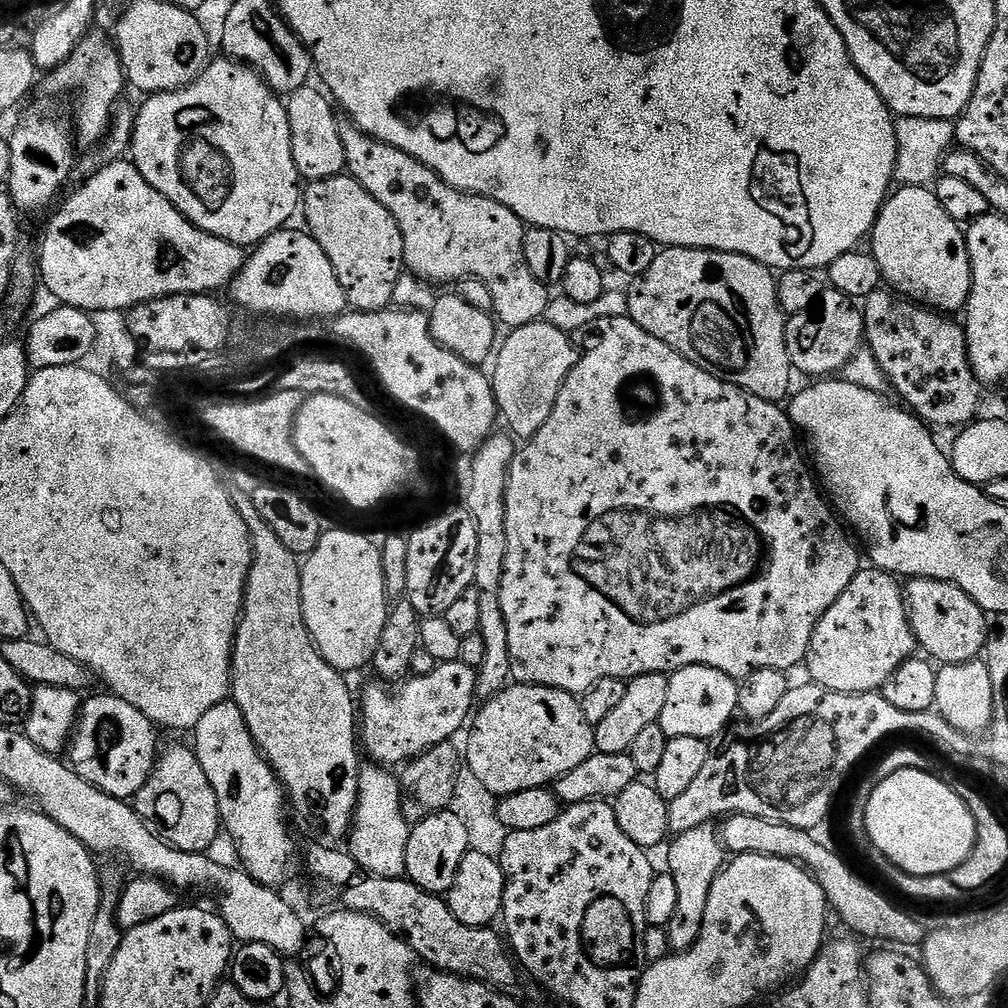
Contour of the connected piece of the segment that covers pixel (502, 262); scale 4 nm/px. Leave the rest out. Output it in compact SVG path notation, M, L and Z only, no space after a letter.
M341 123L340 133L342 150L346 150L347 175L353 176L369 194L378 198L378 202L382 202L382 206L390 210L394 222L398 222L398 230L402 230L404 267L411 275L426 280L433 286L452 283L455 285L461 280L486 282L486 286L490 286L490 294L494 294L492 312L503 327L505 324L505 329L521 328L544 320L550 288L549 285L538 282L538 278L530 274L530 266L526 266L526 225L519 216L515 216L509 208L490 198L476 196L472 192L460 192L410 154L389 144L383 144L373 136L367 136L356 124Z

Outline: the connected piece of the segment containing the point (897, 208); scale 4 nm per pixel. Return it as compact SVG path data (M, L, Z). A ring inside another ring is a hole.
M897 187L880 207L871 240L870 251L878 262L883 283L893 293L941 314L956 314L952 312L967 305L972 271L966 232L942 210L942 202L931 187Z

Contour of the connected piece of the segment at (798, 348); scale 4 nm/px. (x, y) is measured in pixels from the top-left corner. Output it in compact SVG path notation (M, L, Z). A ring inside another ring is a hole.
M831 290L825 291L820 301L810 310L791 317L786 324L786 346L792 359L792 367L797 373L805 372L808 378L832 378L843 373L844 367L861 351L864 339L863 311L848 296Z

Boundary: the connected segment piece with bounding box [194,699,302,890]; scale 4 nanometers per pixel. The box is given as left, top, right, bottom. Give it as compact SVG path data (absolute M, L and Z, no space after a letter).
M231 699L223 700L218 706L206 710L206 714L202 714L202 722L198 722L198 726L194 730L194 736L196 736L196 744L194 743L196 757L202 766L202 770L206 770L206 778L210 778L210 786L218 798L218 810L220 811L220 822L223 831L226 833L226 836L228 832L229 838L236 843L236 852L240 855L241 860L239 860L239 863L242 865L244 871L249 872L258 883L265 884L268 888L283 889L283 884L290 883L299 874L300 868L302 872L302 852L296 849L296 840L288 833L288 824L284 821L284 804L286 808L286 793L284 788L280 785L280 780L276 777L275 770L268 765L268 761L264 759L264 755L260 753L260 747L254 742L254 738L242 718L242 710L238 710L238 706L232 703Z

